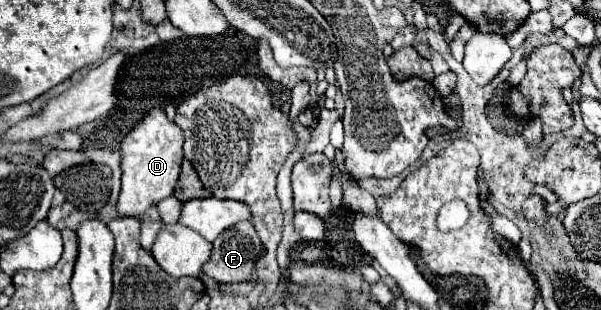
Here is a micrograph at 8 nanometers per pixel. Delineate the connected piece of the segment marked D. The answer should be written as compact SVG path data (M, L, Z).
M154 108L144 120L122 140L122 190L116 202L120 216L142 218L148 208L174 194L182 164L182 130L170 122L164 110Z

